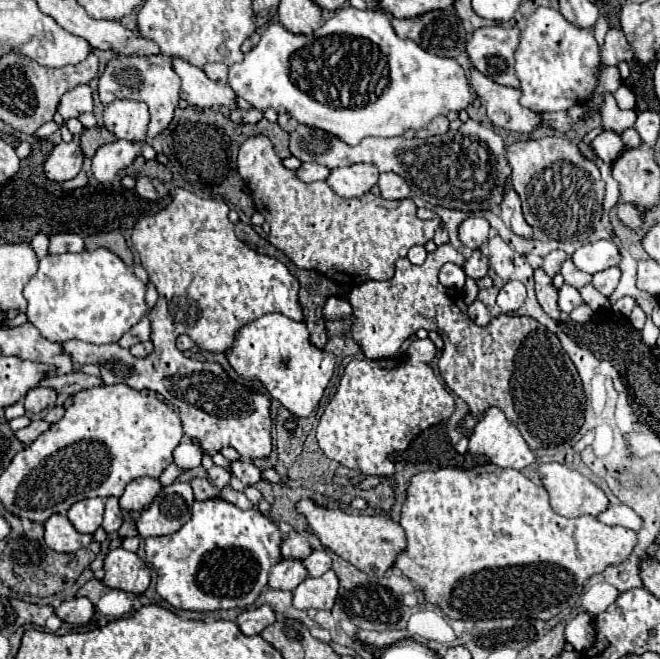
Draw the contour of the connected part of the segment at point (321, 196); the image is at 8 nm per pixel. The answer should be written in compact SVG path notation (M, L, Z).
M264 135L246 139L236 163L238 175L252 191L256 211L262 213L270 225L268 241L296 267L324 273L328 279L344 285L356 287L370 279L390 279L396 259L406 257L414 245L426 245L440 225L440 219L418 219L412 199L386 201L372 193L344 199L336 195L326 181L302 183L294 171L282 165L270 139Z

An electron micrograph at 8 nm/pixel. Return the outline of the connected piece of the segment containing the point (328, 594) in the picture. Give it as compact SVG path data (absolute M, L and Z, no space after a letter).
M326 571L322 577L306 577L296 589L292 605L296 609L326 609L330 611L338 595L338 579L334 571Z

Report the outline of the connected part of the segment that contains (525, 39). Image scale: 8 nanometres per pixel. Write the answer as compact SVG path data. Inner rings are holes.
M538 7L526 29L522 31L516 49L516 75L520 79L520 103L532 111L566 111L572 105L582 105L594 91L600 73L598 43L592 29L578 29L568 23L560 11Z

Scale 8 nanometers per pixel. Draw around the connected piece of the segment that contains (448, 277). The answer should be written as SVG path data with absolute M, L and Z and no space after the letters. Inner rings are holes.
M446 263L440 269L440 281L444 287L452 287L452 289L462 289L466 283L466 273L462 267L454 265L454 263Z

